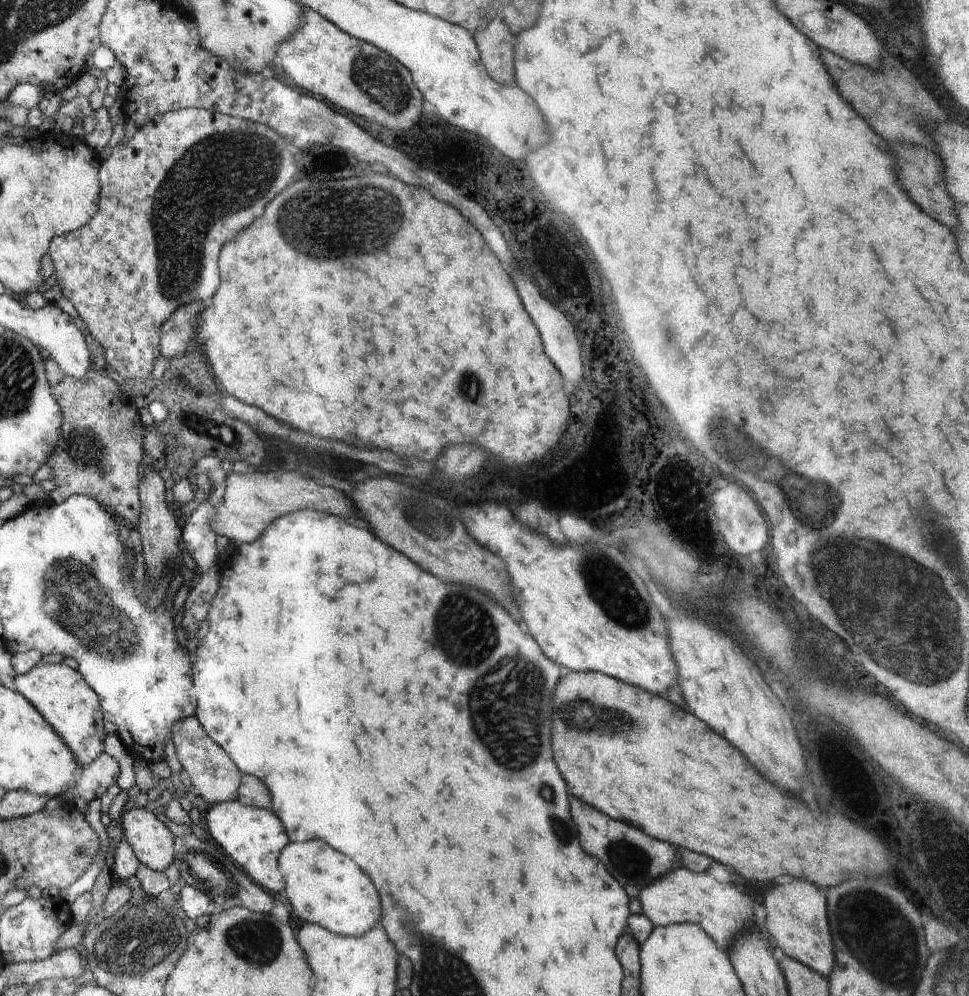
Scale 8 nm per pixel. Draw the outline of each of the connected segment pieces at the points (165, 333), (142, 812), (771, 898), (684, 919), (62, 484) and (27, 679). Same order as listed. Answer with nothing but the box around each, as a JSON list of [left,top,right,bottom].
[[160,301,206,358],[119,806,175,871],[764,880,834,978],[640,867,754,946],[45,369,146,527],[14,663,104,770]]

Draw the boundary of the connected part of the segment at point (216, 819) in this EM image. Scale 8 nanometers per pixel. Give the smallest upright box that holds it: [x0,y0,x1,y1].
[202,800,291,896]

